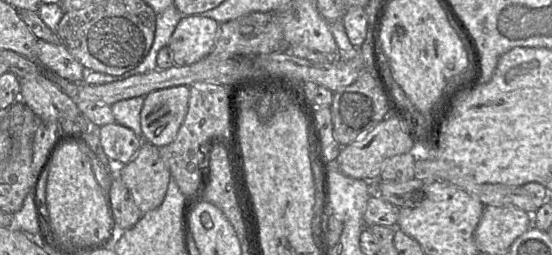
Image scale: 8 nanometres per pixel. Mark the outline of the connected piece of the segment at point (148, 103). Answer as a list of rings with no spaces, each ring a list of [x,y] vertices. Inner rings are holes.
[[[189,87],[159,89],[145,96],[140,122],[147,142],[163,147],[175,139],[188,110]]]

